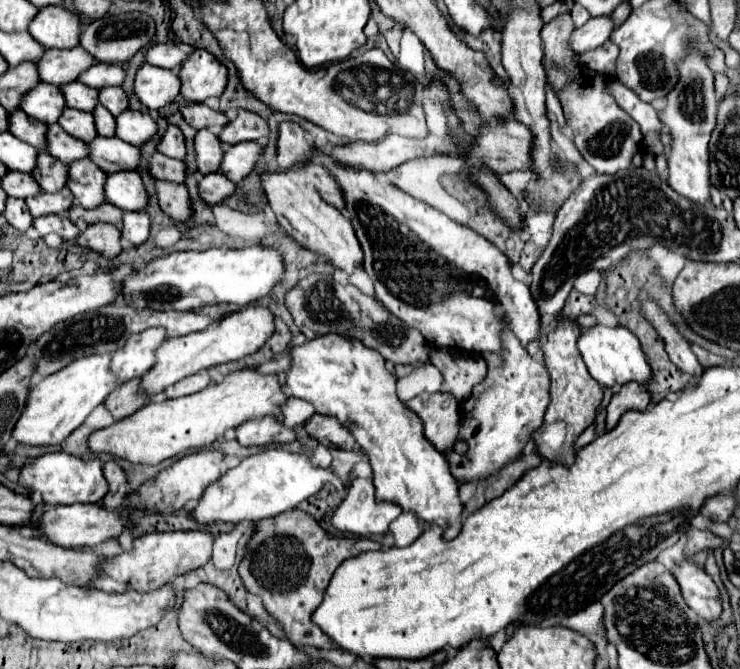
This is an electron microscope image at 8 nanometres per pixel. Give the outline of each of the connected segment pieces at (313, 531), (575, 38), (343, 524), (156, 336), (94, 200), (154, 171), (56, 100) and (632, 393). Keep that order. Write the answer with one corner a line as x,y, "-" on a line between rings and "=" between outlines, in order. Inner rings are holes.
289,510
285,514
257,522
257,532
247,546
247,554
239,566
239,574
245,588
251,594
261,596
267,612
279,618
283,630
295,646
339,650
339,646
327,634
323,634
317,624
313,624
311,616
321,604
323,594
339,564
343,560
379,548
381,546
377,542
365,538
331,538
309,514
301,510
=
609,16
591,18
587,24
577,28
569,38
569,48
575,54
585,54
589,50
599,48
605,40
609,40
613,32
613,22
=
355,478
349,486
347,498
337,506
331,526
345,536
385,534
389,524
401,514
397,504
377,502
371,480
=
149,328
141,334
133,334
123,348
113,354
111,368
121,382
141,378
155,364
155,350
165,342
167,332
163,328
=
81,158
73,160
69,164
69,176
67,176
67,188
73,192
75,202
85,208
99,206
103,198
103,184
105,184
105,172
99,170
93,160
=
153,152
147,168
155,180
167,180
177,184
183,184
185,180
185,164
181,160
167,158
165,154
159,154
159,152
=
39,82
35,88
25,92
21,108
27,112
27,116
33,116
35,120
41,120
45,124
53,124
61,116
65,100
57,86
=
637,382
625,384
617,394
613,394
607,406
607,430
615,428
619,418
627,410
645,410
649,404
651,404
651,394
643,384

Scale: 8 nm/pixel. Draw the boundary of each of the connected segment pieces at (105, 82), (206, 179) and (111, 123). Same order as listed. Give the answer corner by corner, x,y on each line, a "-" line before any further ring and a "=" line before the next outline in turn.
97,62
93,64
93,68
81,72
81,78
77,80
91,88
103,88
103,86
121,86
123,78
125,78
125,70
121,64
=
221,172
207,174
199,182
199,196
205,204
211,204
211,206
215,206
225,196
229,196
233,190
235,190
235,184
229,182
225,176
221,176
=
97,104
95,110
93,110
93,116
95,116
97,132
101,136
113,136
115,134
115,116
107,108
103,108
101,104

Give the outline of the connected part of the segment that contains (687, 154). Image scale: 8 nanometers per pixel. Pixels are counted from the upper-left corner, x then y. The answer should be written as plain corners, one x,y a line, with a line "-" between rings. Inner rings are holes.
691,54
679,64
681,80
679,84
667,94
667,106
661,112
661,122
671,128
673,148
669,156
669,186
693,200
695,204
707,204
711,200
709,188
709,138
715,128
717,118
717,100
713,88
713,74
707,72
707,64
701,56

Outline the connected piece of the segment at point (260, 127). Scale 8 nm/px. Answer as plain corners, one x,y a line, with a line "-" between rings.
239,110
237,118
227,122
219,132
219,140
225,144
239,144
239,142
263,142
269,136
267,122
249,110

